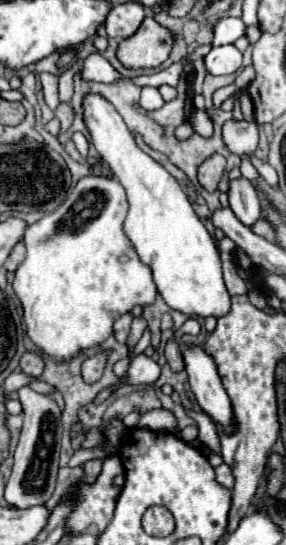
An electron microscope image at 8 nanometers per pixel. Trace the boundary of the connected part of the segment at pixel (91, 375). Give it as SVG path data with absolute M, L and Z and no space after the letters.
M98 354L94 358L88 358L84 364L82 364L82 380L86 384L94 384L102 378L102 370L104 370L104 364L106 364L106 354Z

